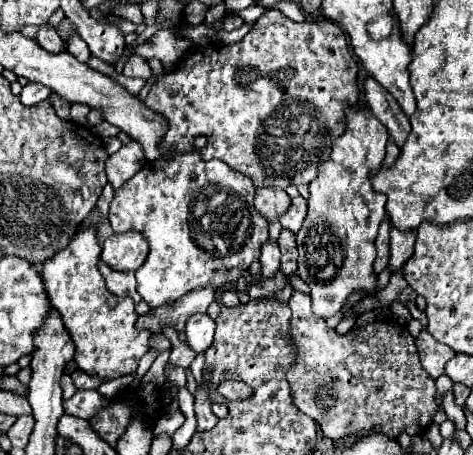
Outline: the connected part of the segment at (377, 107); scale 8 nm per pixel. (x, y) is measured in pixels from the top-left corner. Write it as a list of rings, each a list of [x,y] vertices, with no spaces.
[[[370,76],[364,82],[364,94],[374,116],[388,128],[388,134],[396,140],[396,144],[402,146],[410,134],[410,122],[394,100],[394,96],[390,96],[390,92],[386,92],[386,88],[382,88]]]

